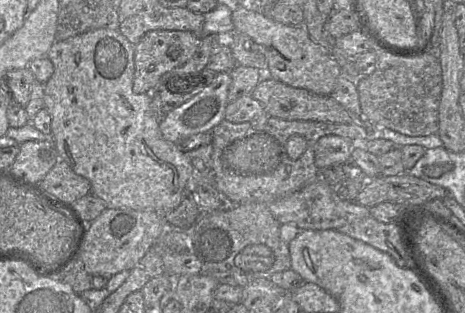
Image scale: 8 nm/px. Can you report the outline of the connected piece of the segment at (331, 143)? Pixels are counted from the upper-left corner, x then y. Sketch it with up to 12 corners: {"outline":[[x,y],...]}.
{"outline":[[336,135],[315,144],[315,164],[321,171],[351,158],[351,141]]}

